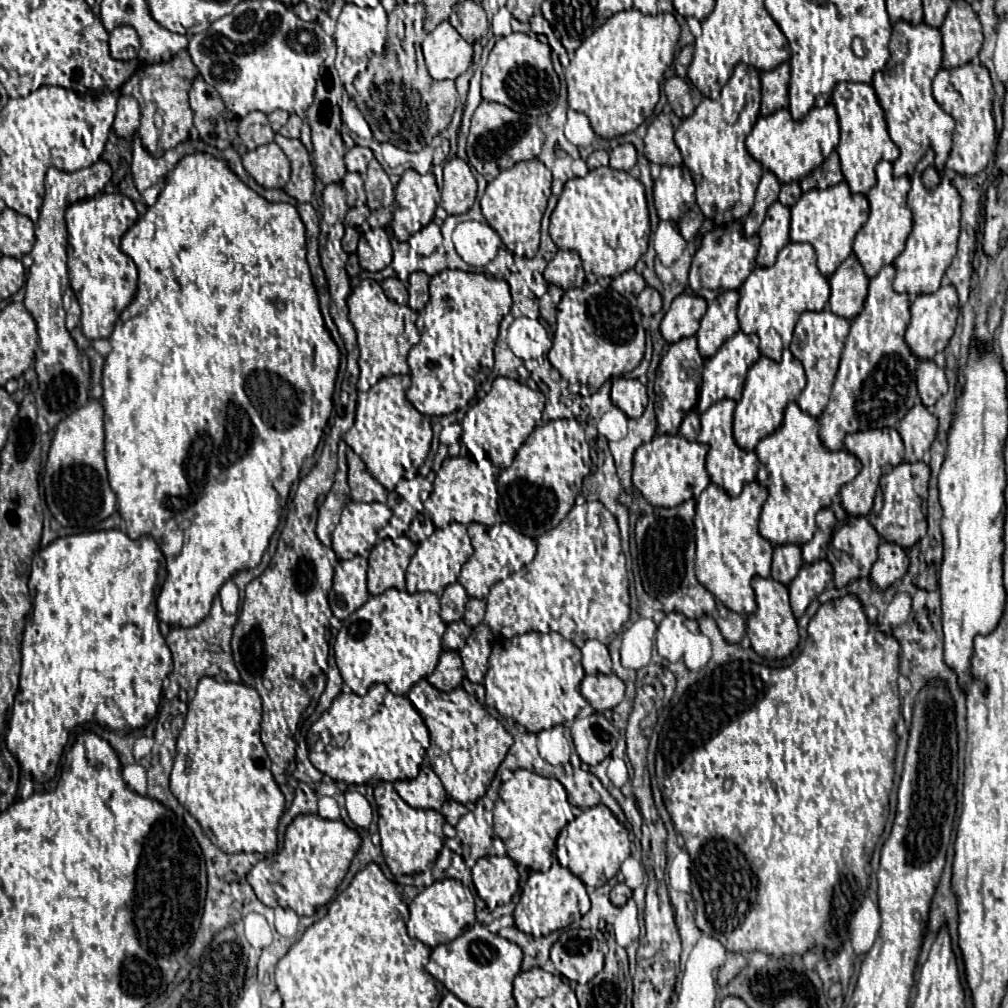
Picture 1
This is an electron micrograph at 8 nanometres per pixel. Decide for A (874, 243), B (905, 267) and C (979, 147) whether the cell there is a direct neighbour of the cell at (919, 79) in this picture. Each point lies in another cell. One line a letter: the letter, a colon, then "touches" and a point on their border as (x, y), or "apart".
A: touches (900, 176)
B: touches (927, 168)
C: touches (946, 113)

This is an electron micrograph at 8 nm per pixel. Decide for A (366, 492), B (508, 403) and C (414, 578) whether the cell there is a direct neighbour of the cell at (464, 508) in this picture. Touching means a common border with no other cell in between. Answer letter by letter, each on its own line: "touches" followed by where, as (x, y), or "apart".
A: apart
B: touches (482, 449)
C: touches (451, 523)

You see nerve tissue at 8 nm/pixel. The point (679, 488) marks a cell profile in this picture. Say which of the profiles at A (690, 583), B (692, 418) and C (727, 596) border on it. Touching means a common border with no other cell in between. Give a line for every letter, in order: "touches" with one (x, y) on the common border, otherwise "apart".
A: touches (675, 505)
B: touches (686, 438)
C: touches (703, 491)

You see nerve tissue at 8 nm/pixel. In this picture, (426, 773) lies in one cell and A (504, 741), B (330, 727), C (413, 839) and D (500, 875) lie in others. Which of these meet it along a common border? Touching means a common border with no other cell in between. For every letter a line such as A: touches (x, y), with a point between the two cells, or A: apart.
A: touches (439, 778)
B: touches (412, 778)
C: touches (408, 803)
D: apart

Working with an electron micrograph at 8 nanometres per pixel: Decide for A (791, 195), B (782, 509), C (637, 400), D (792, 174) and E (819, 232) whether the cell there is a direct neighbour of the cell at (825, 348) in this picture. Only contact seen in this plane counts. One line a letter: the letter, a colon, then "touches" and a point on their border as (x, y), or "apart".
A: apart
B: touches (804, 411)
C: apart
D: apart
E: apart

